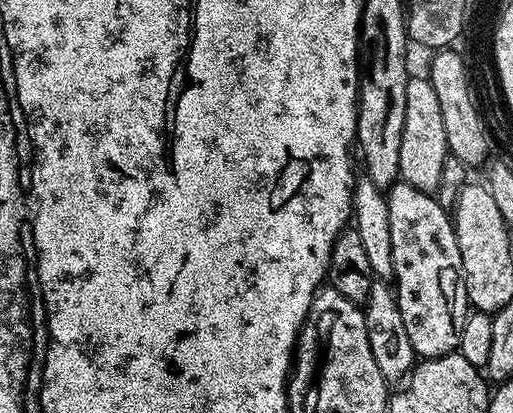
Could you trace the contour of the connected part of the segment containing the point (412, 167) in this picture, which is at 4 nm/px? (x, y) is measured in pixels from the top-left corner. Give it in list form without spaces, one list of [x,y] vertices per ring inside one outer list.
[[[411,75],[408,82],[408,103],[404,113],[404,139],[400,141],[400,178],[403,183],[416,186],[421,192],[437,193],[441,186],[444,160],[450,154],[448,134],[444,134],[444,114],[440,114],[440,102],[436,99],[436,90],[425,75]]]

